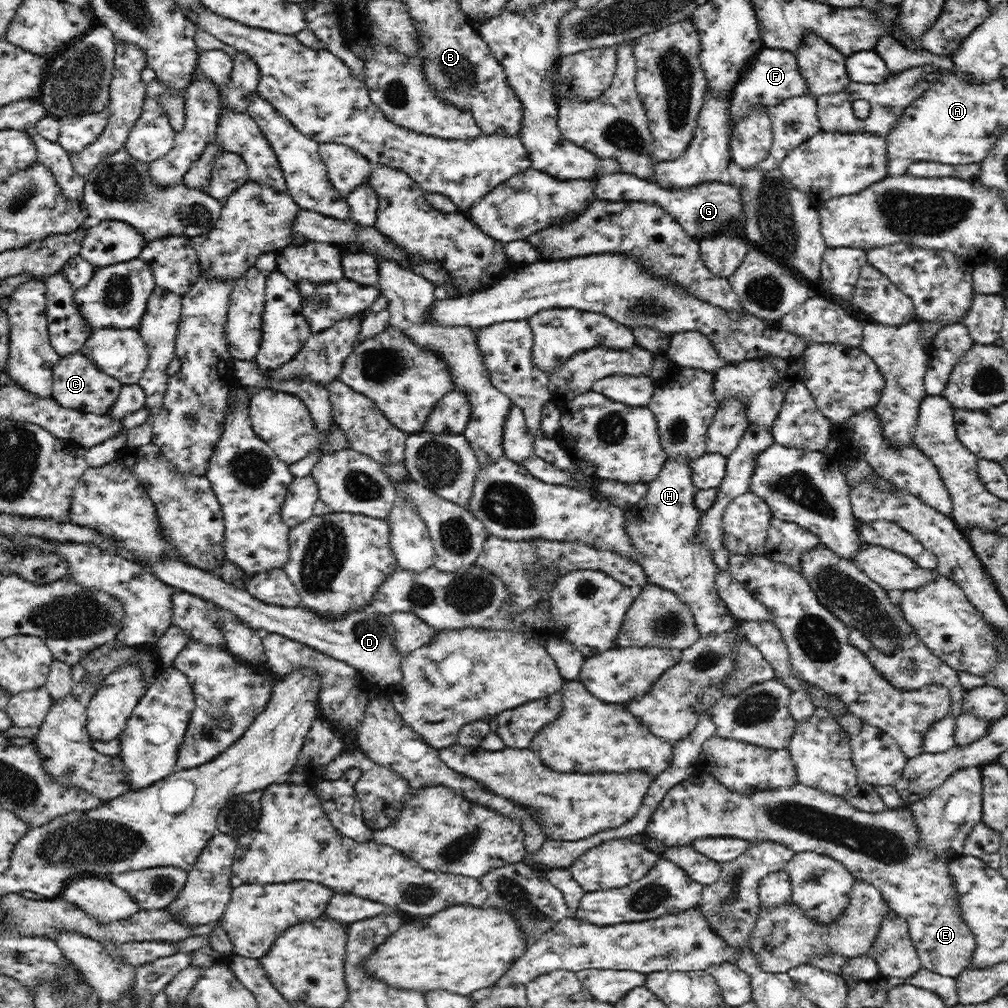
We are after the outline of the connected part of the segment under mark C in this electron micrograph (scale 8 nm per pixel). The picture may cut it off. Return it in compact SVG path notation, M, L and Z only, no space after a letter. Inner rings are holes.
M78 351L68 357L62 357L60 362L54 366L51 397L54 397L58 404L66 409L98 416L112 415L114 403L124 385L118 378L101 372L85 358L81 351Z

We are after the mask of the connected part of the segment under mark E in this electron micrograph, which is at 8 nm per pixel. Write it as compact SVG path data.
M700 758L692 766L693 771L691 775L685 781L671 788L662 799L662 802L658 805L658 808L654 810L654 814L650 817L650 822L646 826L644 834L656 843L659 843L663 847L666 846L685 846L693 844L698 839L707 837L737 837L742 838L750 842L752 845L760 844L764 841L778 844L780 847L786 847L794 853L800 853L808 851L828 854L828 856L834 858L838 862L842 862L842 865L853 875L854 878L861 878L864 882L872 884L878 888L878 891L882 894L884 901L887 902L887 906L896 911L902 918L906 919L909 937L912 944L916 949L917 957L921 963L921 967L926 968L938 974L939 976L950 977L956 979L965 969L972 966L974 960L973 956L976 952L977 940L976 935L972 932L970 925L963 917L962 909L960 909L960 897L958 897L958 889L956 889L956 883L954 877L950 875L950 864L953 860L948 855L948 850L944 855L938 855L936 850L932 847L928 847L924 841L922 841L922 832L920 827L914 818L914 813L910 806L896 807L883 810L882 812L862 812L846 802L840 795L832 794L824 790L820 790L816 787L806 786L800 782L790 784L790 786L778 786L778 788L758 788L748 790L730 790L730 787L722 784L717 778L714 778L708 770L706 770L706 762Z

